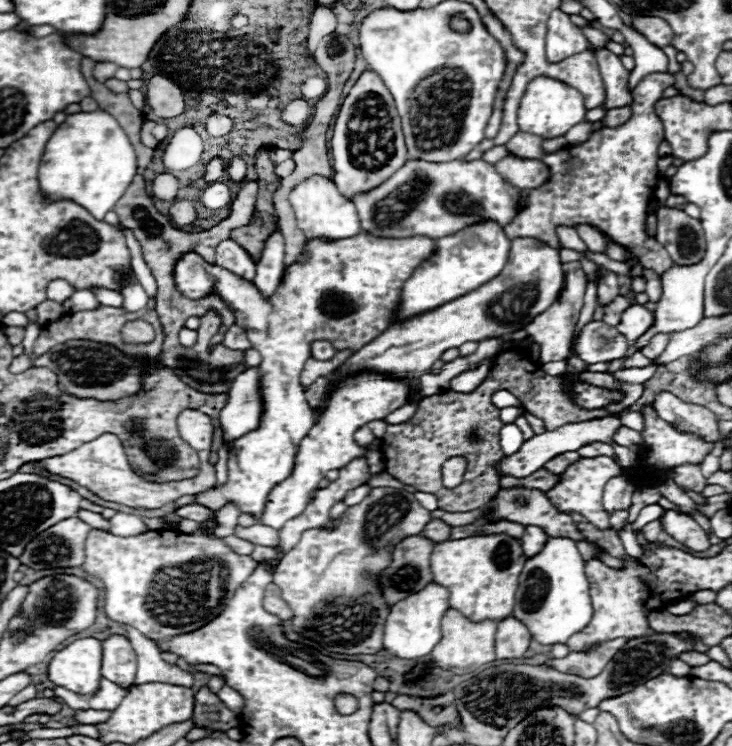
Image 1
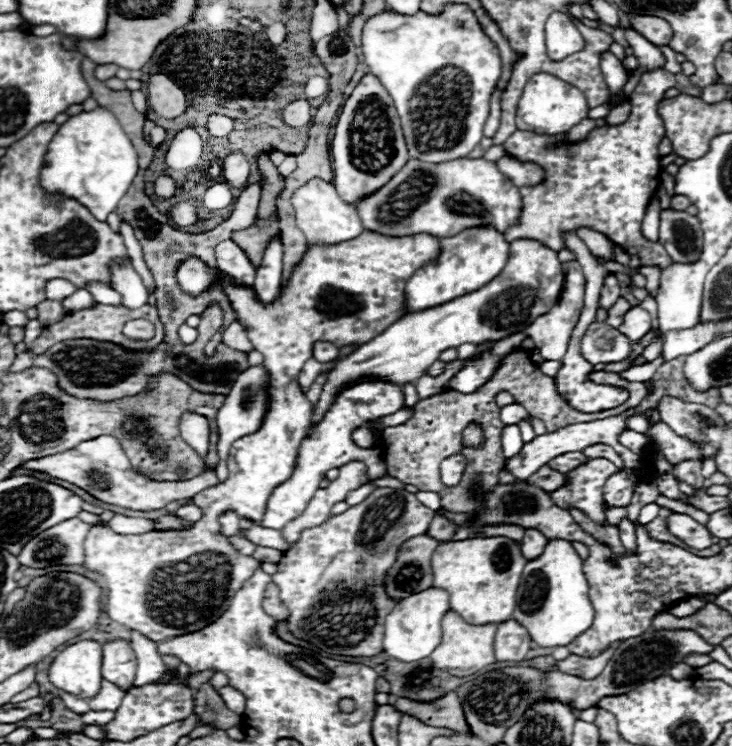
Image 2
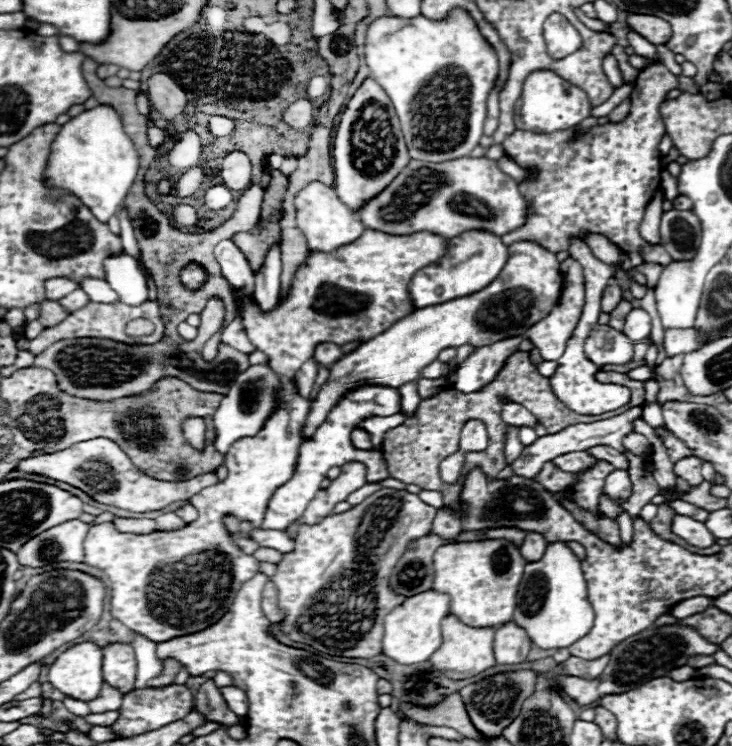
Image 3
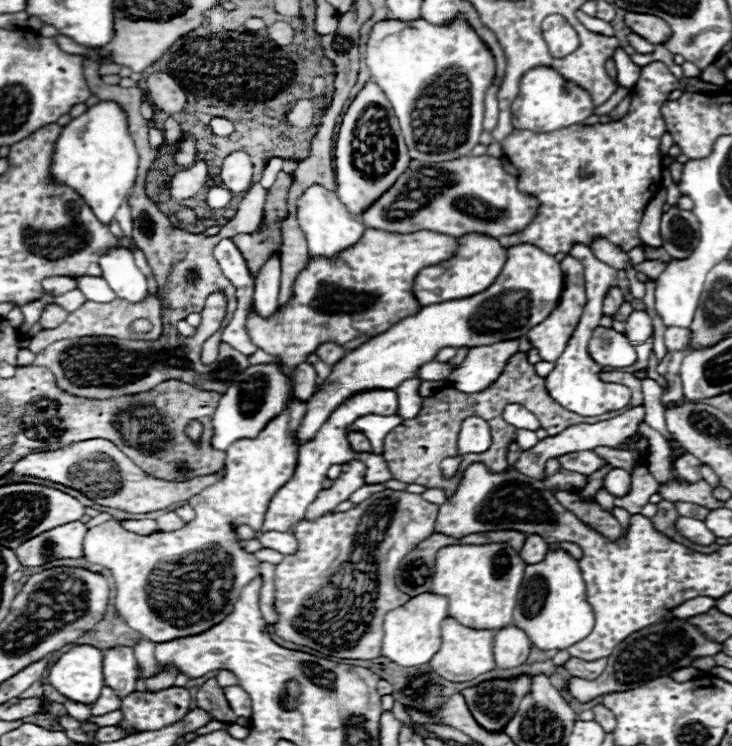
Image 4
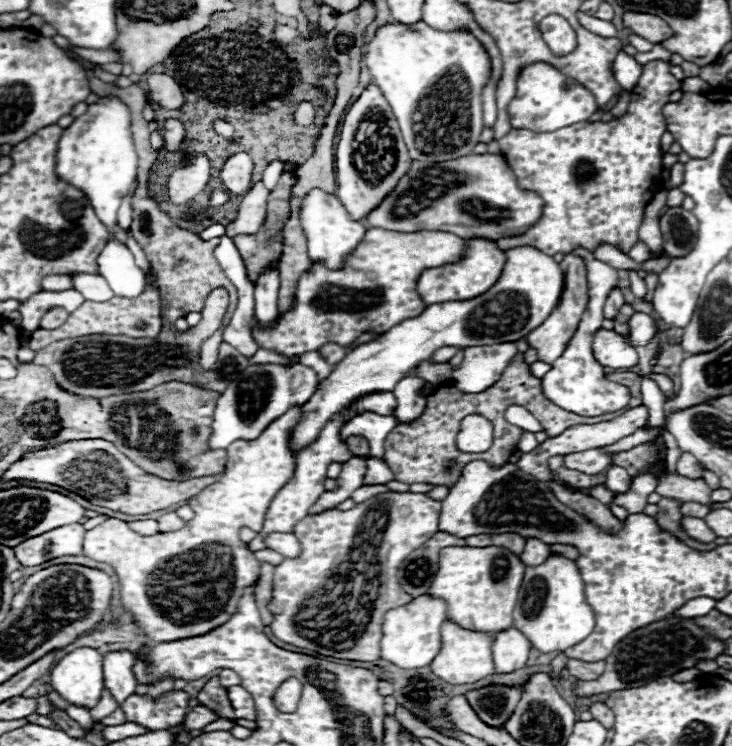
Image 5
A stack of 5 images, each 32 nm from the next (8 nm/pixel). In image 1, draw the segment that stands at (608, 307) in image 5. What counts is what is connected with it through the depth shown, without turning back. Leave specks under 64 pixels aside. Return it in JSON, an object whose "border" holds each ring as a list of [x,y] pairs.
{"border":[[[604,270],[602,280],[598,284],[598,302],[600,302],[600,306],[610,304],[618,294],[620,294],[618,276],[614,272],[610,272],[610,270]]]}

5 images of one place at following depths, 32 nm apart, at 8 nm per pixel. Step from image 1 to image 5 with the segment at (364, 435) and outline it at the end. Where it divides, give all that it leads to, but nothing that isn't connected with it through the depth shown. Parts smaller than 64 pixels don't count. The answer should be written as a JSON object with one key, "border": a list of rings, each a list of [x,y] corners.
{"border":[[[350,436],[348,438],[348,448],[354,456],[366,456],[368,454],[368,442],[362,436]]]}

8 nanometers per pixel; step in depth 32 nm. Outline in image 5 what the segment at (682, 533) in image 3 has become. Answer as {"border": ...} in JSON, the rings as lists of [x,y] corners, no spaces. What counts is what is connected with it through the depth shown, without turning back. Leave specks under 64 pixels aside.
{"border":[[[684,518],[682,520],[682,528],[692,536],[692,538],[696,538],[696,540],[700,540],[700,542],[712,542],[714,538],[716,538],[716,534],[708,528],[708,524],[706,524],[706,520],[704,518]]]}

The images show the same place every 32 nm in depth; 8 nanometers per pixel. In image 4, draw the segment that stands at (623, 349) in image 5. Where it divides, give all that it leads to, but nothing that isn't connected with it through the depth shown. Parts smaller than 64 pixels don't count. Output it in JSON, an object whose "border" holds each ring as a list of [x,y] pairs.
{"border":[[[598,326],[592,332],[592,340],[588,344],[590,356],[600,364],[600,366],[612,366],[612,368],[624,368],[632,366],[636,362],[636,350],[630,344],[630,340],[612,330]]]}

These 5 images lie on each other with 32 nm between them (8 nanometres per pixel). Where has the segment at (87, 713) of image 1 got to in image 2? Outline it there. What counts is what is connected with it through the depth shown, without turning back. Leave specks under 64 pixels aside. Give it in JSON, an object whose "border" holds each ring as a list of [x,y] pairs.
{"border":[[[86,712],[82,714],[82,720],[86,724],[94,724],[94,726],[104,726],[108,724],[108,720],[112,720],[114,712]]]}

